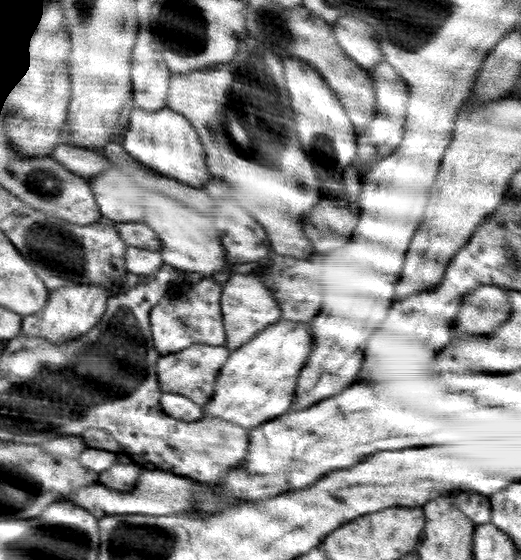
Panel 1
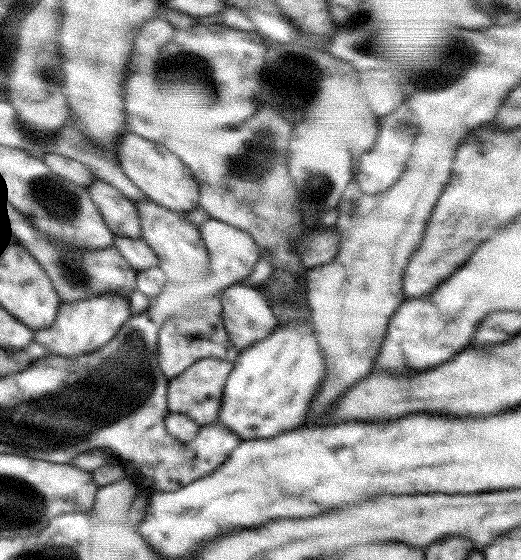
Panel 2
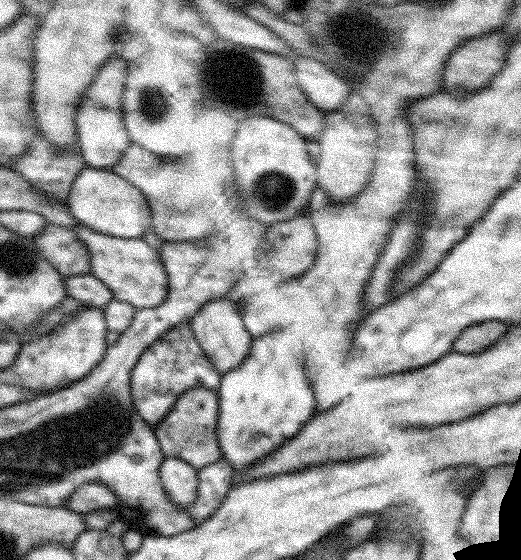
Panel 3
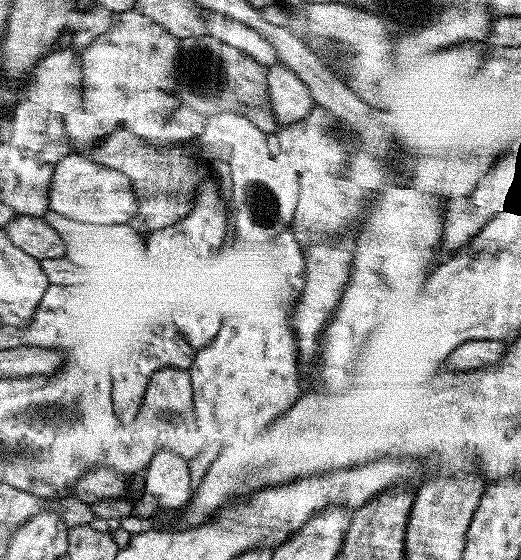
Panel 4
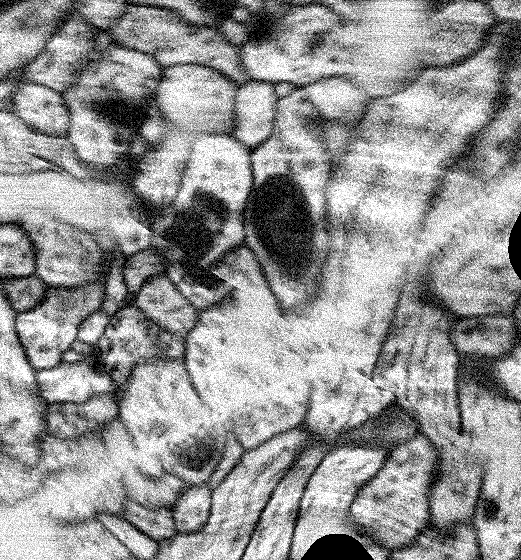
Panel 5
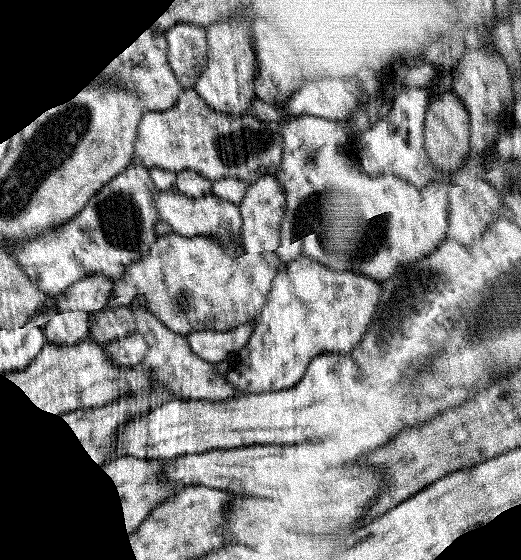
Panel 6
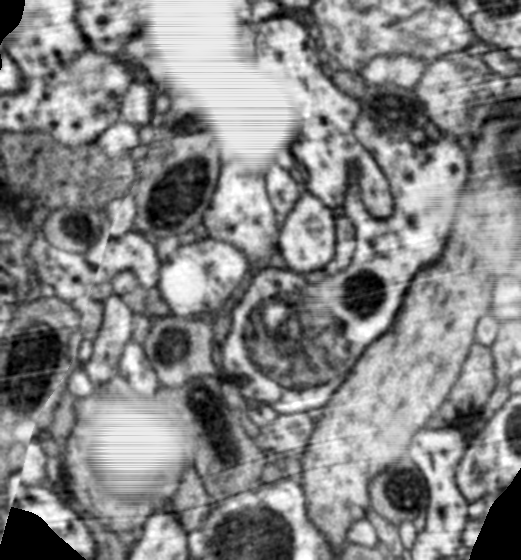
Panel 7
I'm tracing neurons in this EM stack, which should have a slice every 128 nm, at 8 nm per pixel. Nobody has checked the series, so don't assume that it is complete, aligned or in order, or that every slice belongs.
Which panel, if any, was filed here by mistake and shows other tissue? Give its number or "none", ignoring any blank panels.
7

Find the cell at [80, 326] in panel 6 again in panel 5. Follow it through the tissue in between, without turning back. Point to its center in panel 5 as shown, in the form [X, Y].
[141, 546]

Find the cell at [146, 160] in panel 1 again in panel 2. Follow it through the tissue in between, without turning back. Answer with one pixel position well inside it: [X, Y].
[166, 179]

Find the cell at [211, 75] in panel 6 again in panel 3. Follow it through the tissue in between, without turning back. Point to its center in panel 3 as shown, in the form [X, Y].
[132, 269]

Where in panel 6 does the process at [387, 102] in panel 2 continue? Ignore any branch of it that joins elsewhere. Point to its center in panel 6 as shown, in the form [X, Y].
[475, 205]

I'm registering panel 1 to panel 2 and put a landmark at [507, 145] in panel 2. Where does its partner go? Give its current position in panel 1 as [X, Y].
[496, 102]

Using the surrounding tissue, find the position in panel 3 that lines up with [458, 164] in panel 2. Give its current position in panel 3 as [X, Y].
[424, 156]

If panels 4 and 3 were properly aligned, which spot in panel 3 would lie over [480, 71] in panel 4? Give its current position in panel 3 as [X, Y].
[511, 45]

